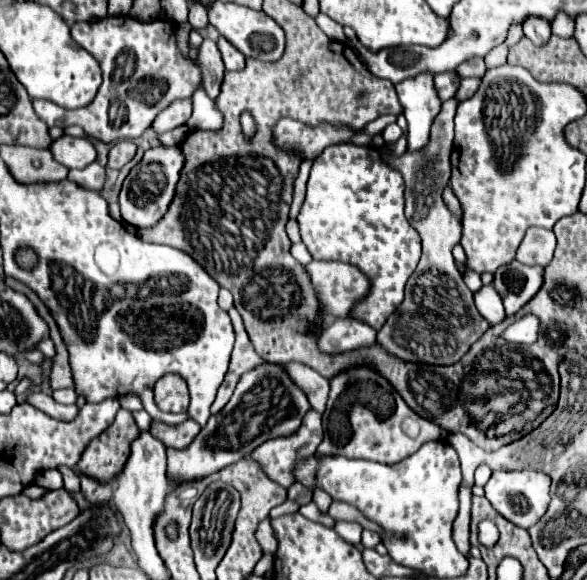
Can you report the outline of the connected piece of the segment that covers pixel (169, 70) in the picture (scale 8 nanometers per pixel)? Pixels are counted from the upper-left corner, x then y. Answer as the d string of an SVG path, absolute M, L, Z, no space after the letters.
M106 16L90 22L76 22L70 28L72 40L88 50L102 70L102 84L94 100L78 110L66 110L50 100L32 100L34 110L48 126L80 126L88 138L106 144L116 140L132 140L152 126L154 118L176 98L190 98L200 86L198 68L184 60L174 42L172 22L152 20L138 22L130 16Z

